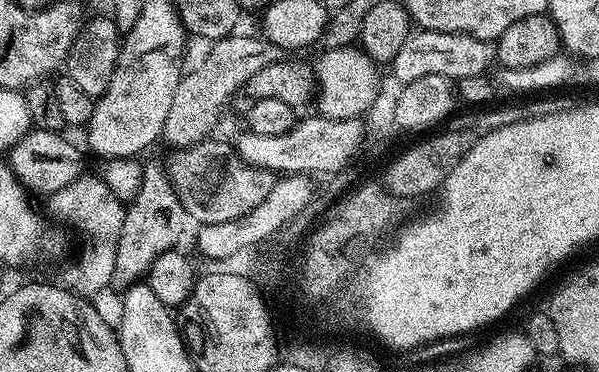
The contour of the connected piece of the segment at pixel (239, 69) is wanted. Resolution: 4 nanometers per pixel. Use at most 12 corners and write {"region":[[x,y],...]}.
{"region":[[265,37],[214,40],[179,79],[162,138],[230,142],[235,90],[280,58]]}

